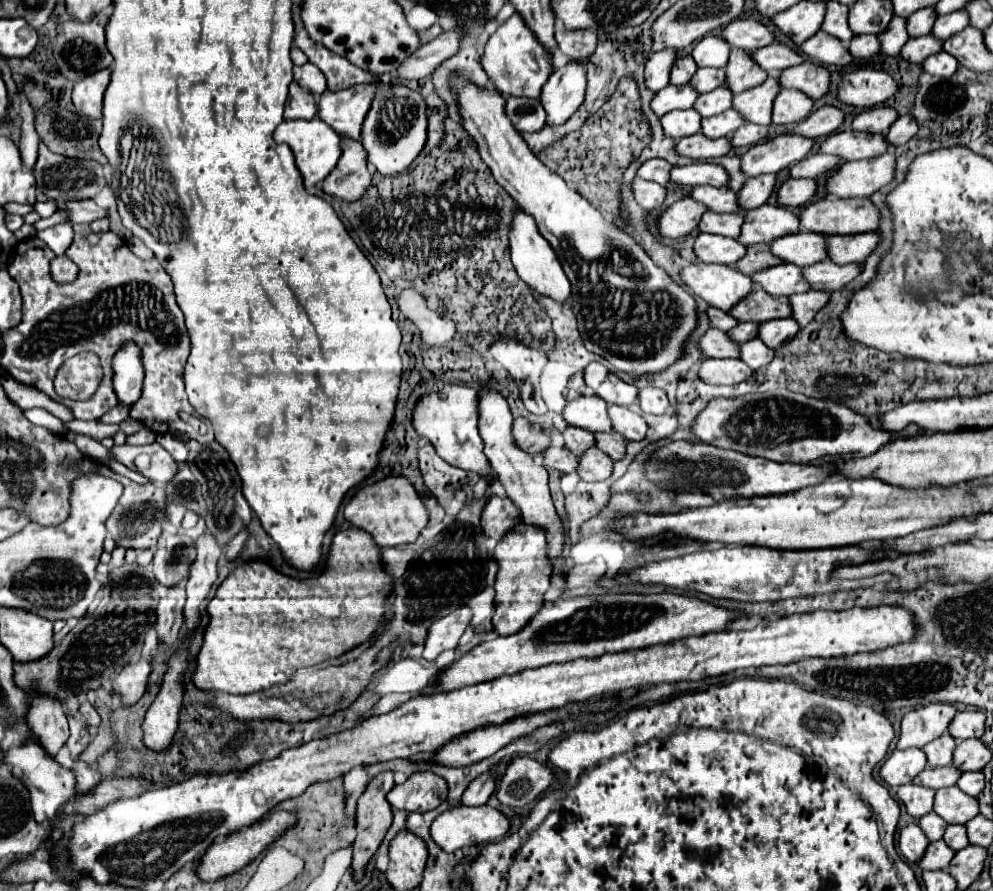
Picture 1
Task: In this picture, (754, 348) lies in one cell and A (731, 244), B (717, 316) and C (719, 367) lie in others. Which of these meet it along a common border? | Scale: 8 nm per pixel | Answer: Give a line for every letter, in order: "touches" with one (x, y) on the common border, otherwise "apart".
A: apart
B: apart
C: touches (746, 363)

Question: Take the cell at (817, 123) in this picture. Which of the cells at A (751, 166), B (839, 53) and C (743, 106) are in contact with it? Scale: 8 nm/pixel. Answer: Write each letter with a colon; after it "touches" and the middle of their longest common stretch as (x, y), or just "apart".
A: touches (802, 136)
B: apart
C: apart

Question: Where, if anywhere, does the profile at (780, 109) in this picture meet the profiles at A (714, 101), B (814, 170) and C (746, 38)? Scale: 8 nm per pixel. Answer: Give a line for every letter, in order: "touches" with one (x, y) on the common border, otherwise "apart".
A: apart
B: apart
C: apart

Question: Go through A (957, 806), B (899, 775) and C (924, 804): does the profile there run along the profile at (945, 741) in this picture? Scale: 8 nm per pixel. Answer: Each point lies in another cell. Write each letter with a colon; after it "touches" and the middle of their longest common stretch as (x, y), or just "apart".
A: apart
B: touches (925, 756)
C: apart

